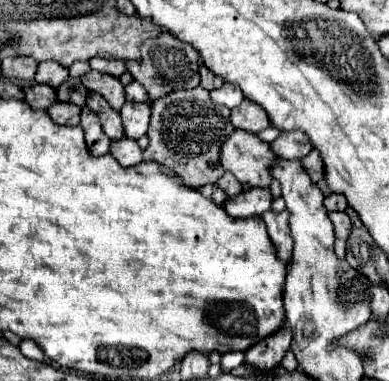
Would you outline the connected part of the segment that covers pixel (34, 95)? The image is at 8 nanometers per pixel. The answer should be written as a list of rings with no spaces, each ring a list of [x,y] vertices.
[[[34,84],[30,88],[24,88],[24,94],[32,110],[48,110],[58,100],[56,90],[46,84]]]

